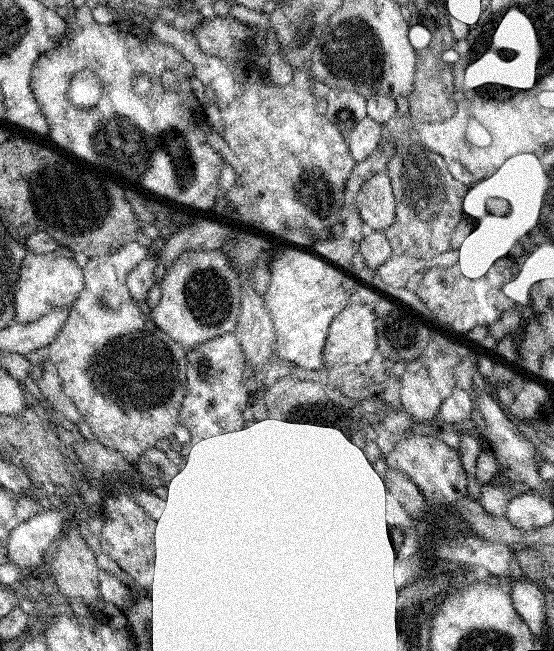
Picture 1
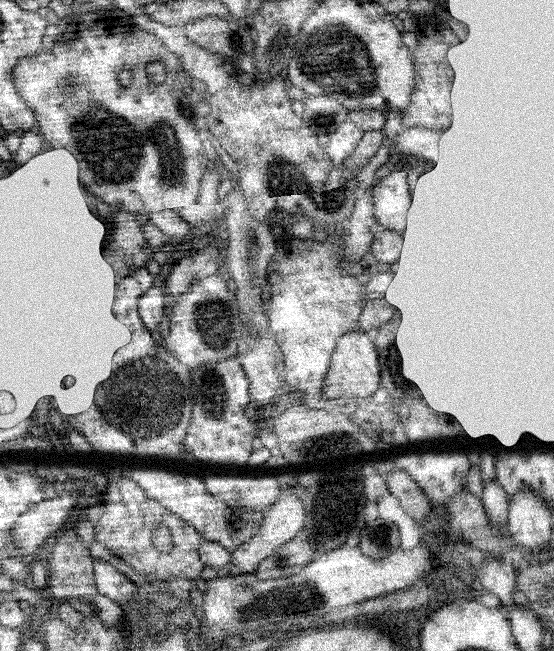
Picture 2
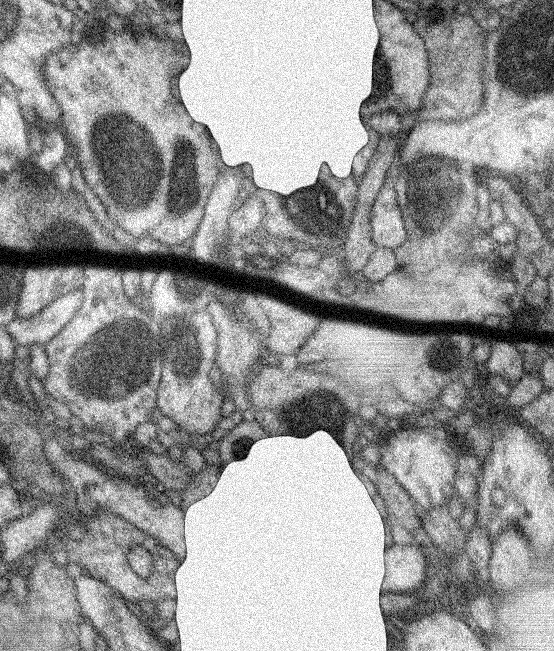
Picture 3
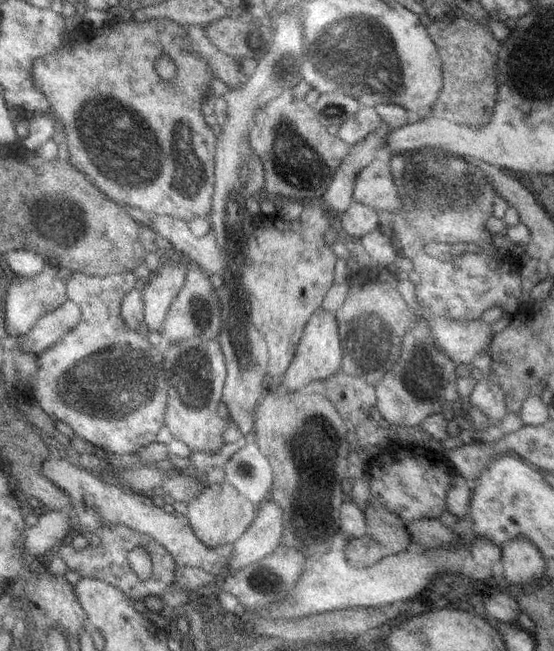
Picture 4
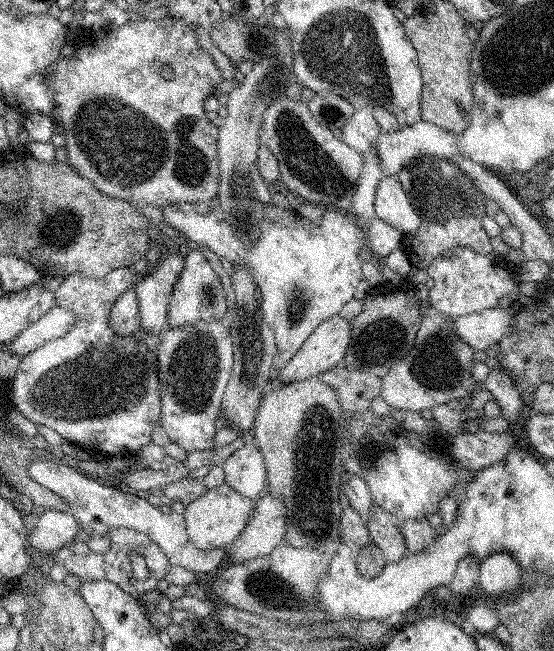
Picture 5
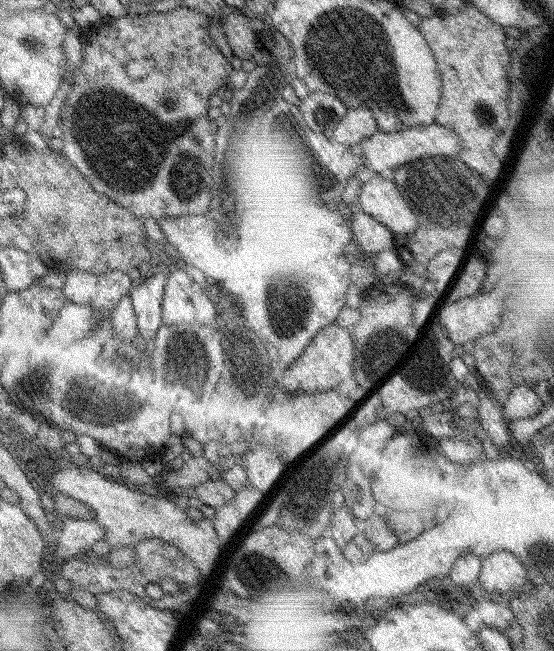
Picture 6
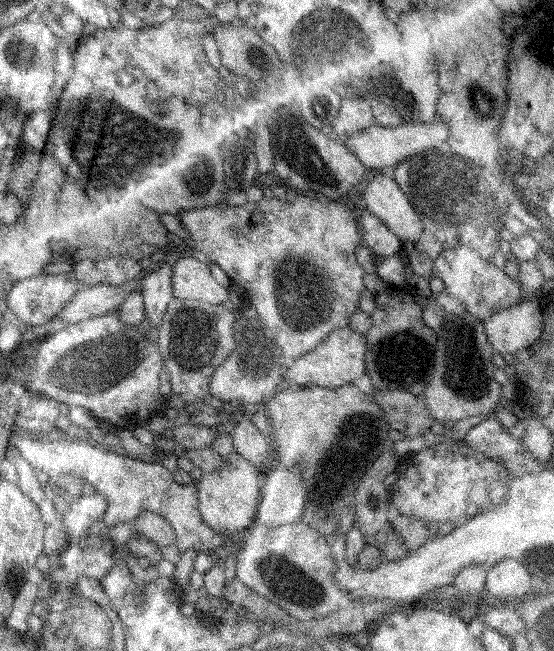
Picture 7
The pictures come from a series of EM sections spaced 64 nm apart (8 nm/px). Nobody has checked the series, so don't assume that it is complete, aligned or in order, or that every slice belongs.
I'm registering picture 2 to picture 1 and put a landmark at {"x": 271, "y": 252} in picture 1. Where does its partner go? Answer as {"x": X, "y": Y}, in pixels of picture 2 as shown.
{"x": 272, "y": 271}

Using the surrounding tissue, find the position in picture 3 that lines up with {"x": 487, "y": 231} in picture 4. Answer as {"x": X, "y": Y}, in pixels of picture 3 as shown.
{"x": 475, "y": 238}

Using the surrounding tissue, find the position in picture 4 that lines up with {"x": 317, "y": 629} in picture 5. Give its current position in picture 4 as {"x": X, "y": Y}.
{"x": 308, "y": 619}

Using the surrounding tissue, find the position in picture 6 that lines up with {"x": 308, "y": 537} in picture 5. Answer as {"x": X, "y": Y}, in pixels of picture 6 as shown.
{"x": 297, "y": 524}

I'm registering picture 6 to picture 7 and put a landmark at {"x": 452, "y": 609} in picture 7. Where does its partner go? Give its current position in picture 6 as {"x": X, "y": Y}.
{"x": 448, "y": 605}

